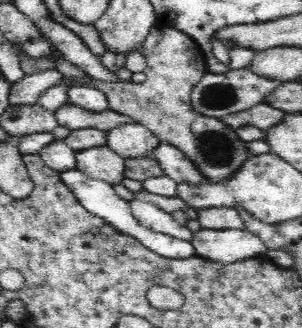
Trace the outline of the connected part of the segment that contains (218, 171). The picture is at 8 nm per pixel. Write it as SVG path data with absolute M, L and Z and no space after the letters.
M152 26L148 37L143 41L140 52L144 55L147 62L147 68L143 71L146 75L146 80L142 83L133 81L100 81L90 77L88 81L85 79L63 79L68 87L76 86L78 82L82 82L82 86L91 86L102 91L108 98L108 107L120 115L127 115L133 121L147 127L160 142L164 141L172 146L183 151L188 159L195 163L195 166L202 172L202 175L207 177L210 183L218 183L218 181L226 181L230 179L242 165L244 161L248 161L252 155L248 152L247 145L239 139L239 135L224 122L220 122L220 118L205 116L202 113L196 112L192 108L191 93L193 87L206 75L208 72L208 64L204 58L204 52L200 46L188 35L179 29L173 27L158 27Z

